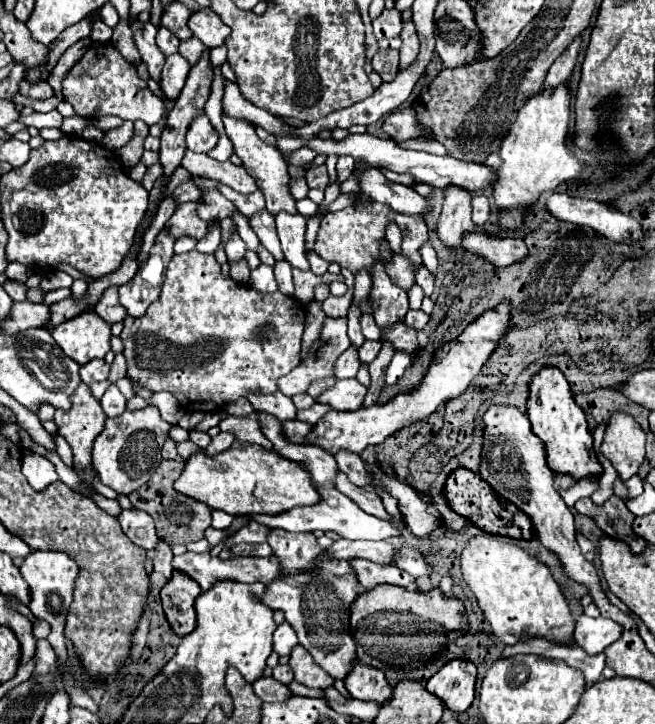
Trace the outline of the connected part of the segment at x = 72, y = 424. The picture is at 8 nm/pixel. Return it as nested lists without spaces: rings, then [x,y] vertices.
[[[81,383],[79,385],[79,389],[73,393],[73,397],[71,397],[71,409],[69,411],[57,411],[55,413],[55,423],[57,423],[57,433],[61,435],[61,437],[65,437],[65,441],[71,445],[71,451],[73,451],[73,469],[75,469],[75,473],[79,475],[79,481],[81,481],[81,485],[85,487],[85,489],[89,489],[89,491],[97,491],[95,487],[93,487],[93,477],[95,477],[95,469],[93,469],[93,465],[91,465],[91,451],[93,451],[93,441],[95,441],[95,437],[103,431],[103,425],[105,425],[105,413],[103,413],[103,409],[101,409],[101,405],[99,405],[99,401],[89,393],[89,387],[85,385],[85,383]]]

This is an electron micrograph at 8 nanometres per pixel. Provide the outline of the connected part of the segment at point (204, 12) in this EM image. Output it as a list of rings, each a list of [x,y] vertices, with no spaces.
[[[201,9],[201,11],[193,13],[189,19],[189,29],[209,49],[223,45],[231,33],[231,29],[221,21],[221,17],[217,13],[213,13],[211,9]]]

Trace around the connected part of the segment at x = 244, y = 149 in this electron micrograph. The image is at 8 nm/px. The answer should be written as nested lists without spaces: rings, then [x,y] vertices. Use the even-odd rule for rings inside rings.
[[[223,113],[223,125],[225,125],[225,133],[233,143],[233,151],[235,155],[243,161],[243,167],[247,169],[249,175],[255,177],[257,187],[263,191],[265,201],[267,201],[267,209],[277,215],[279,211],[287,211],[287,213],[297,213],[295,209],[295,199],[289,193],[289,173],[287,173],[287,163],[283,161],[283,155],[279,149],[275,149],[273,145],[261,141],[255,133],[255,125],[249,125],[249,121],[237,121],[233,117],[225,117]]]

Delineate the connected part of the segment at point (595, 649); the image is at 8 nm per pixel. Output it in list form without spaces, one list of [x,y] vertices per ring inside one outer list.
[[[581,615],[575,625],[575,643],[587,653],[597,655],[603,653],[605,647],[609,647],[613,641],[621,637],[621,625],[613,623],[605,617],[587,617]]]

